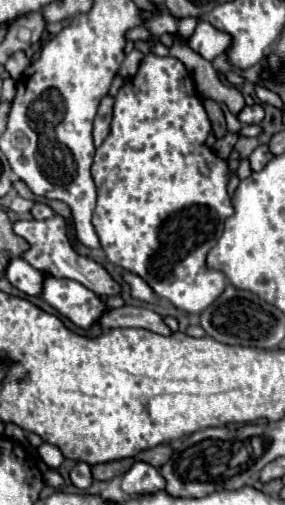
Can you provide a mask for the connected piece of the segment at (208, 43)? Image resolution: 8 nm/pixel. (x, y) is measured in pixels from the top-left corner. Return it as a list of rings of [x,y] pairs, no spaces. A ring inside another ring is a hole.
[[[200,21],[196,31],[192,33],[192,37],[186,39],[186,45],[192,51],[196,51],[198,55],[202,55],[206,61],[212,61],[222,51],[226,51],[230,47],[230,43],[232,43],[232,35],[216,29],[208,21]]]

